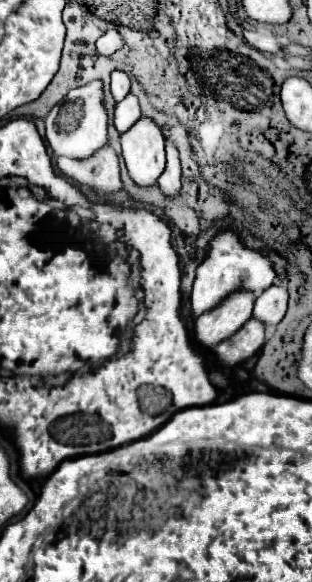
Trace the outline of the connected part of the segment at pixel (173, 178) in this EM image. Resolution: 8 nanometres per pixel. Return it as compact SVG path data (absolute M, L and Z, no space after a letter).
M166 138L166 170L158 178L158 184L166 196L176 196L180 192L180 158L178 158L178 148L170 138Z

